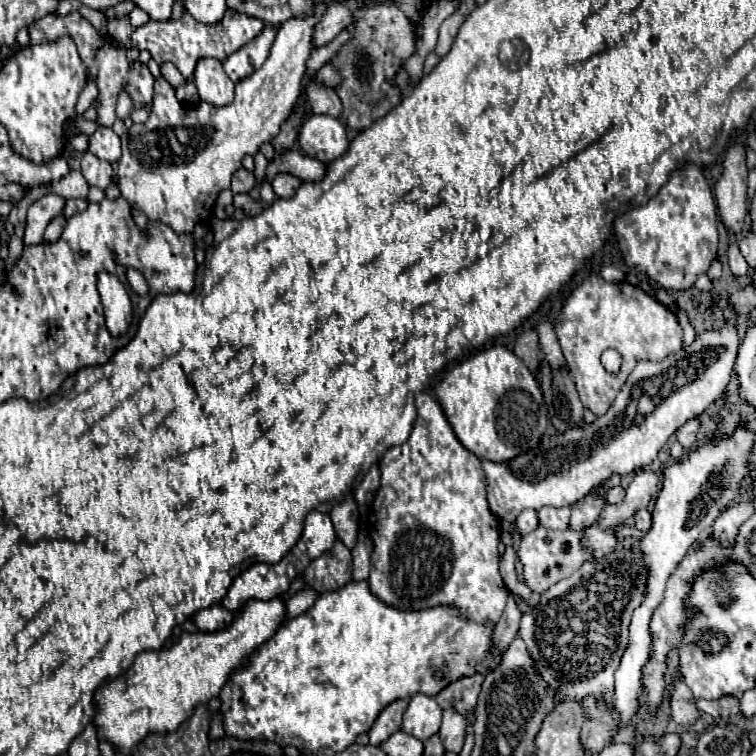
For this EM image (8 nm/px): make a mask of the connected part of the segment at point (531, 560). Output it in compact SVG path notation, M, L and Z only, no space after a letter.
M538 525L534 531L524 535L520 539L520 549L518 549L518 559L524 565L524 583L534 593L544 593L550 585L572 575L572 571L578 571L582 563L590 559L590 549L582 545L582 537L586 537L584 531L574 531L570 527L558 531L558 529L546 529L544 525Z

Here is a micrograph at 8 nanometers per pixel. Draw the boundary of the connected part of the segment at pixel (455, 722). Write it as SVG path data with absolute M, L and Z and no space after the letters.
M446 709L438 735L442 737L442 745L448 753L458 755L462 751L464 729L466 729L466 719L460 713L456 713L454 709Z

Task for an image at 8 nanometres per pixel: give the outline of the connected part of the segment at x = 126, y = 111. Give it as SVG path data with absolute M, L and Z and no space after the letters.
M123 90L118 97L115 108L117 117L122 120L128 118L132 107L133 102L131 100L131 97L125 90Z

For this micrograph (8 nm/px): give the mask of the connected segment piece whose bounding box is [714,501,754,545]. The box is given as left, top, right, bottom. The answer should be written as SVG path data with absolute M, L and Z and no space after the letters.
M740 501L728 507L714 523L714 537L720 539L722 545L732 545L738 533L738 527L752 515L752 511L754 507L748 501Z

